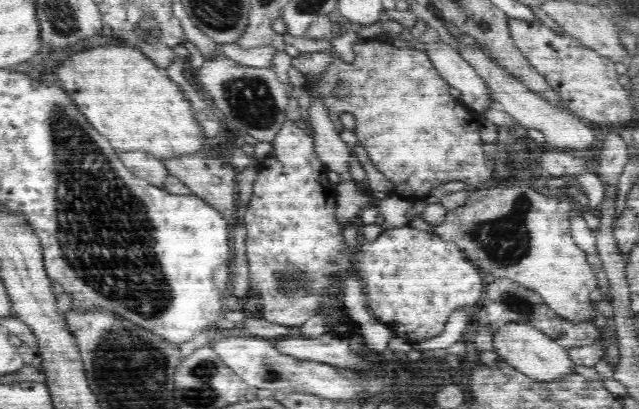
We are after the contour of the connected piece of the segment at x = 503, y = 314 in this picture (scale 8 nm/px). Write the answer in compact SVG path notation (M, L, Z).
M496 278L492 283L487 285L486 299L483 297L483 305L478 306L476 326L488 325L492 335L505 325L506 322L529 322L543 330L545 334L553 338L561 347L571 349L580 345L601 345L604 338L601 329L595 322L573 324L569 320L562 319L557 312L550 311L549 306L537 295L537 292L520 287L513 280Z

